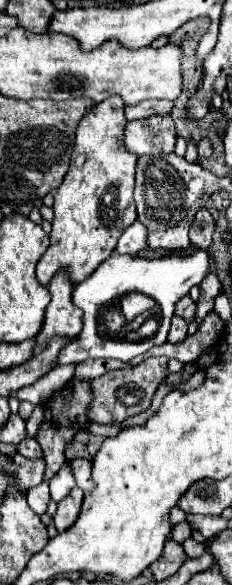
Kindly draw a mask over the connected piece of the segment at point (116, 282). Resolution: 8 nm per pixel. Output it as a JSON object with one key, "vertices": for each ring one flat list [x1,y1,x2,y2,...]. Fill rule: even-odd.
{"vertices":[[196,250,190,256,166,256,166,258,142,258,142,256,120,256,114,252,104,264,100,264,86,282,80,282,74,288,74,304,84,312,84,326,76,342,68,344,62,352,58,362,70,364,70,362,84,362,88,358,116,358,128,362,130,358,148,352,156,344,164,344,170,328,170,320,174,316,176,302,190,292,192,286,200,284,204,276,208,274,208,252],[140,292,150,296,158,302,162,314,160,314,160,326,158,332,150,338,144,338,140,342,130,342,122,338,122,330,126,326,126,318,120,310,120,300,124,294]]}

